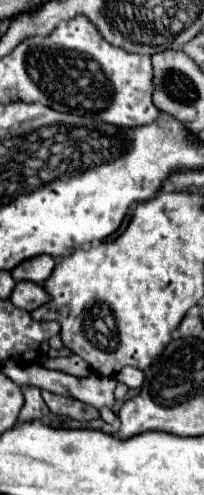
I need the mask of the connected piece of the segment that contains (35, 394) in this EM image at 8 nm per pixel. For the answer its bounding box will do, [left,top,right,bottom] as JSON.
[19,387,49,423]

